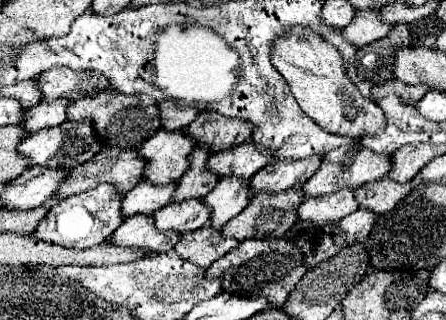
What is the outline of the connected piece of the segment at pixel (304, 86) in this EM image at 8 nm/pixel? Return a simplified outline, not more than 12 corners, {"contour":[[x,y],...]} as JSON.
{"contour":[[310,28],[274,44],[272,64],[326,132],[386,130],[382,108]]}

